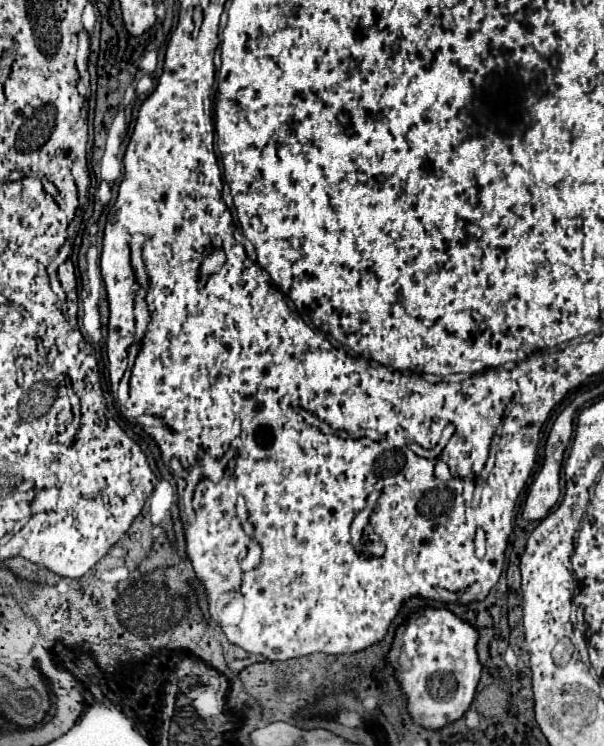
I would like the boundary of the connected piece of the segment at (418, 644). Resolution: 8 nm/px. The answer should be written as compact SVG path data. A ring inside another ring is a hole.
M425 609L421 613L411 615L397 629L387 661L391 665L395 663L395 675L409 699L409 713L417 725L427 729L441 729L447 723L457 721L459 717L465 715L465 711L473 701L475 687L481 677L481 665L477 659L475 645L477 645L477 631L447 609Z

